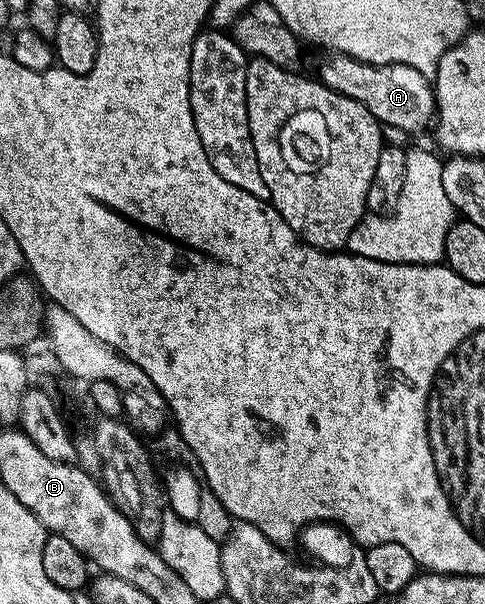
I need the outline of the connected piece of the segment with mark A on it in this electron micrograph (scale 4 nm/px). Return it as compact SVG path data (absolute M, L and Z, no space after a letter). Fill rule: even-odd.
M347 56L331 57L319 73L320 82L343 96L351 97L373 114L380 124L405 133L421 133L434 122L435 93L428 76L407 65L373 66Z

